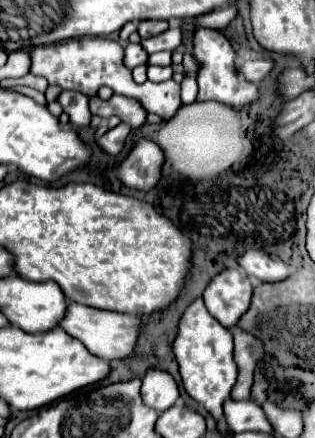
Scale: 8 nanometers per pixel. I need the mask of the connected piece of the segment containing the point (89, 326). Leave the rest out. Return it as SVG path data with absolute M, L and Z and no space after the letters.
M72 301L68 303L66 313L62 321L58 323L58 327L62 327L68 335L78 339L92 355L106 361L132 355L132 343L136 343L136 317L126 315L126 313L116 313L116 311L94 309L94 307L86 307Z

